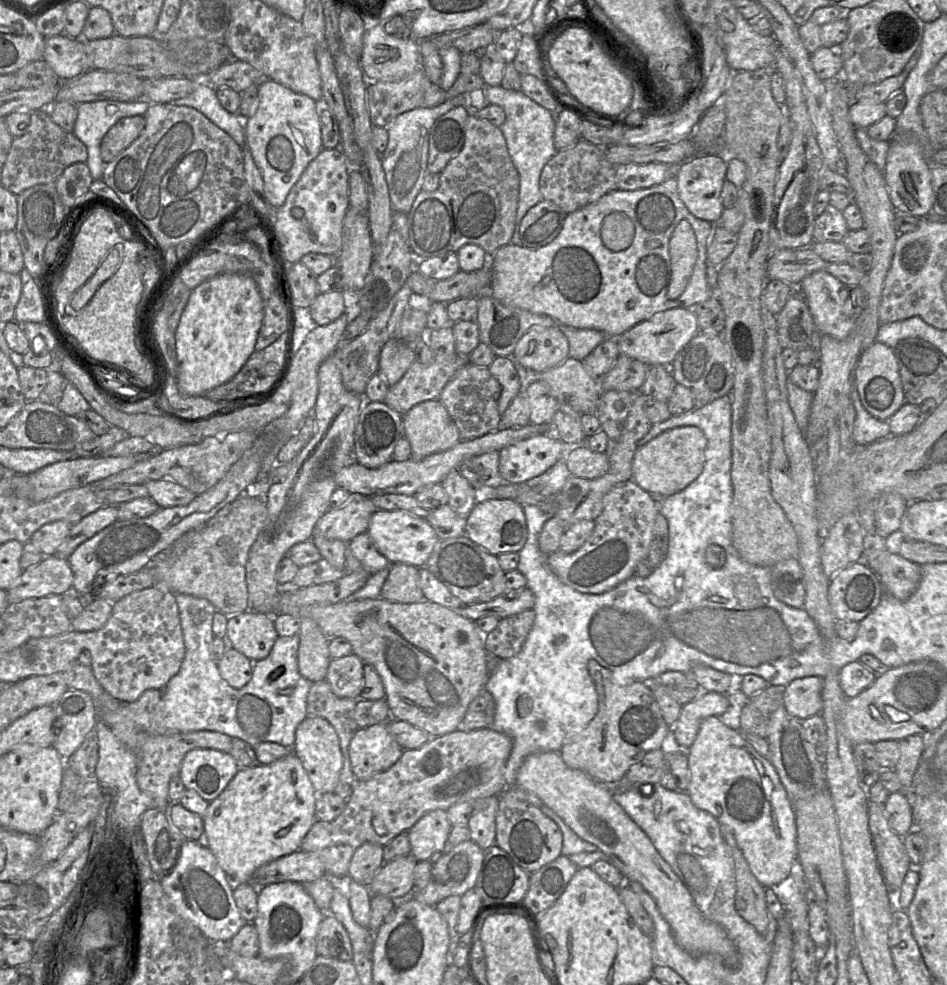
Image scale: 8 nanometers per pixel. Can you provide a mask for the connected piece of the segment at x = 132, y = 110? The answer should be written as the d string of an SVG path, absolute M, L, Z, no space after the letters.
M142 98L131 102L106 99L77 105L77 118L72 133L87 148L86 164L93 180L101 180L106 167L100 155L104 135L124 117L144 116L150 104Z

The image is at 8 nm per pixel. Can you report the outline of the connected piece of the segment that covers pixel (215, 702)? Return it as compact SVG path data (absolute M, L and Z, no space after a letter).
M175 594L175 599L185 655L178 673L161 690L161 700L150 714L146 733L167 735L214 731L241 739L253 749L266 742L293 748L296 728L308 716L307 696L313 684L299 673L298 634L278 636L269 655L254 662L252 679L243 688L234 689L221 677L211 653L216 608L204 598L187 594Z

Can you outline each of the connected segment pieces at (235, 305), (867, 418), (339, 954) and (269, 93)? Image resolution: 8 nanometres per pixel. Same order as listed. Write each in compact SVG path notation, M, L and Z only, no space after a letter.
M220 274L194 288L175 332L179 392L201 396L230 381L254 352L263 317L263 301L249 275Z
M855 386L850 399L856 412L852 434L855 445L867 445L892 435L888 421L879 420L866 411Z
M325 913L316 935L317 955L352 961L353 949L344 926L332 914Z
M268 79L259 84L254 112L243 121L246 145L262 175L265 195L270 204L279 208L307 165L324 148L320 103Z

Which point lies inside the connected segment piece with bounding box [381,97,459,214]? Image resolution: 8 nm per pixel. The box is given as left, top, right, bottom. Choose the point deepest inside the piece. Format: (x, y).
(404, 161)

